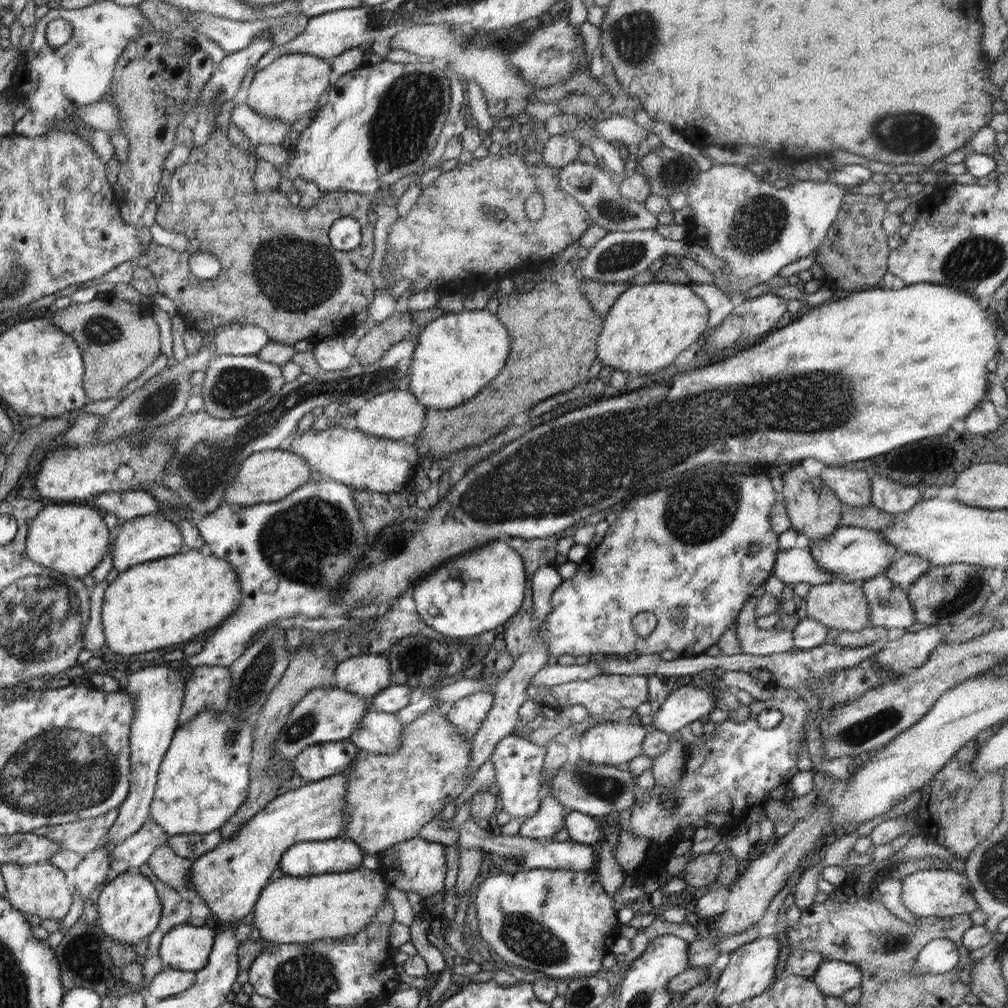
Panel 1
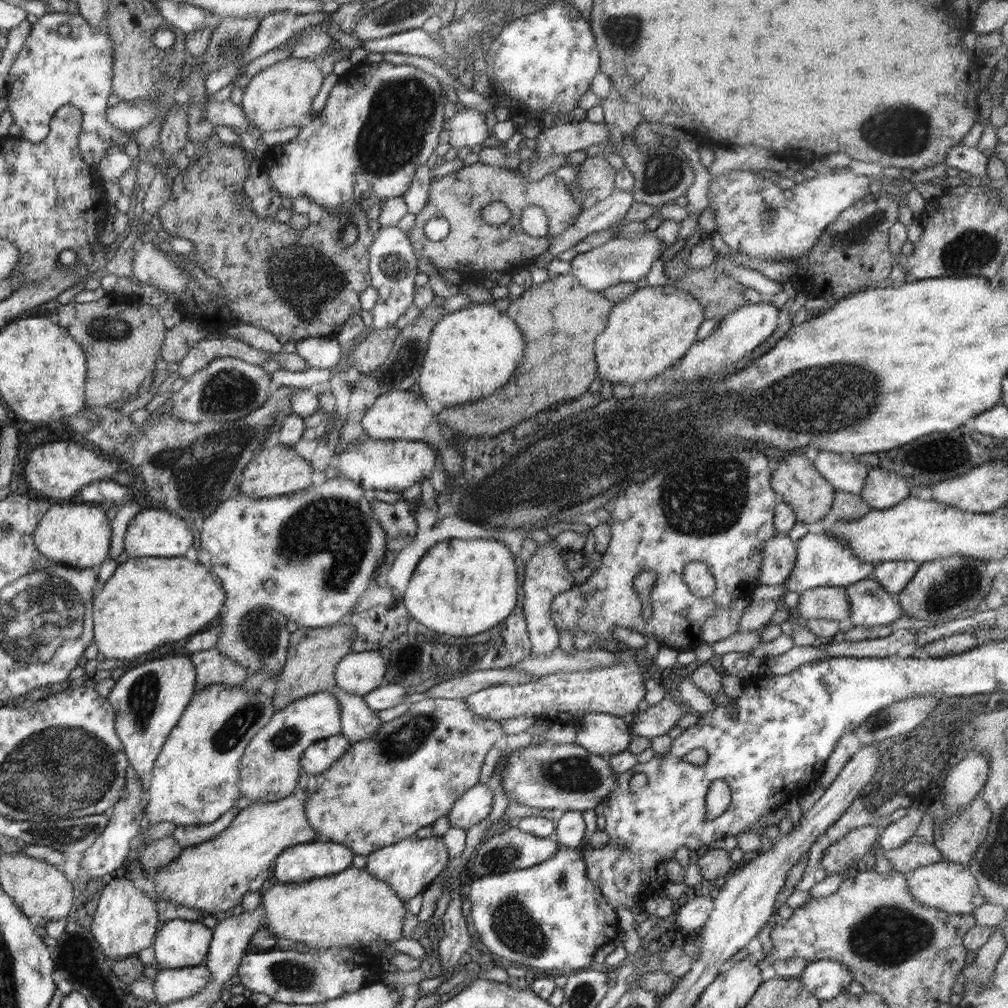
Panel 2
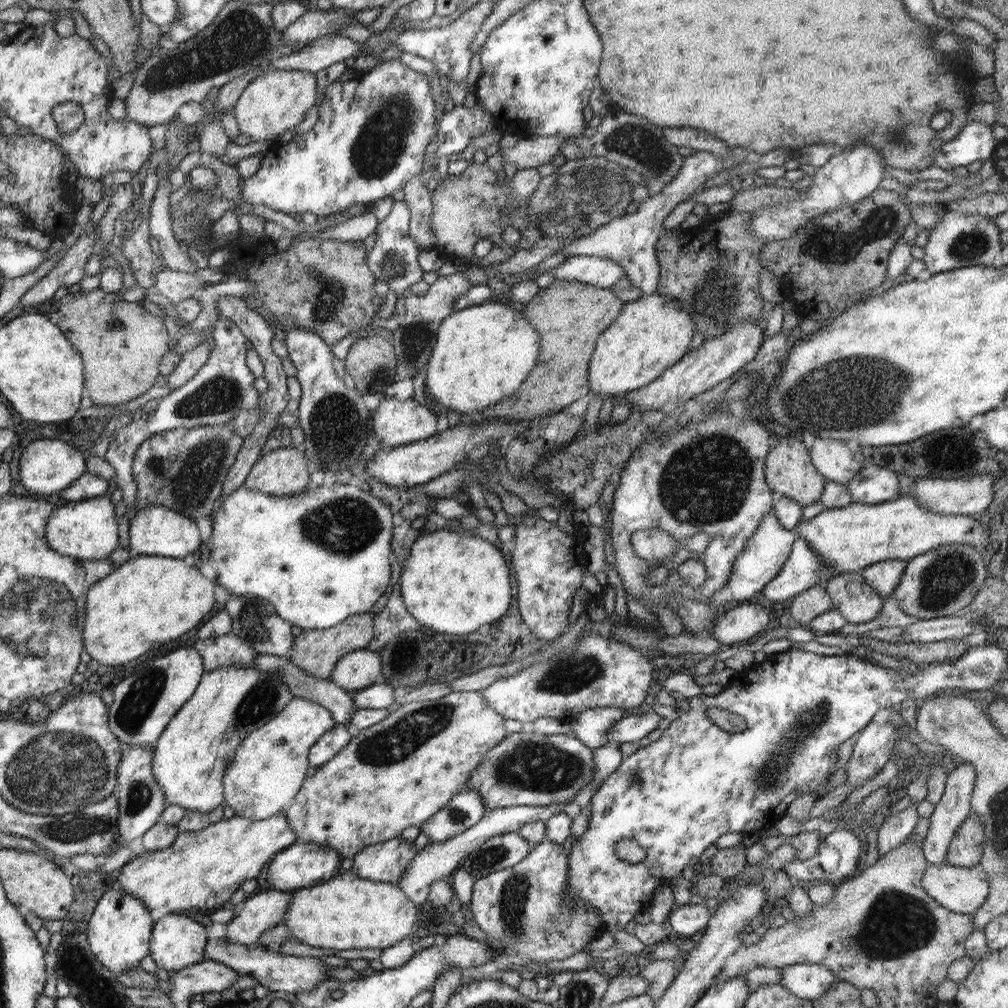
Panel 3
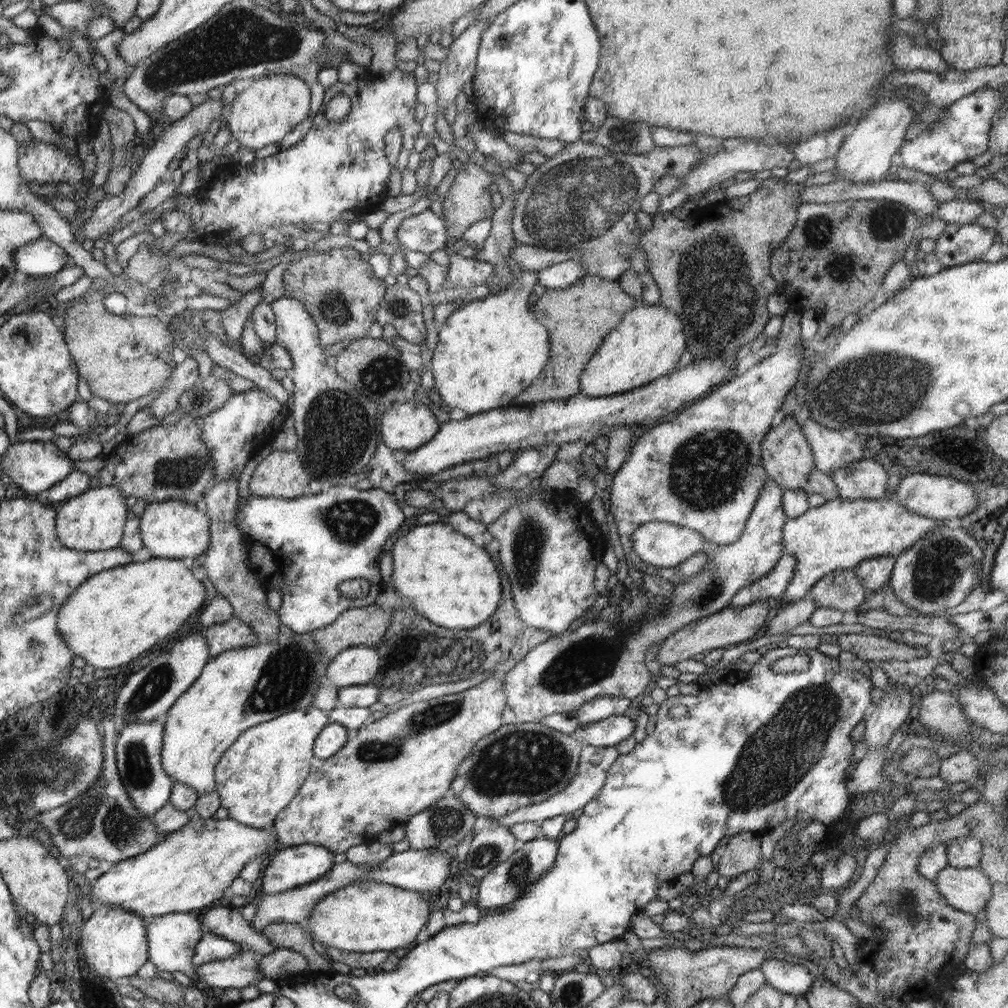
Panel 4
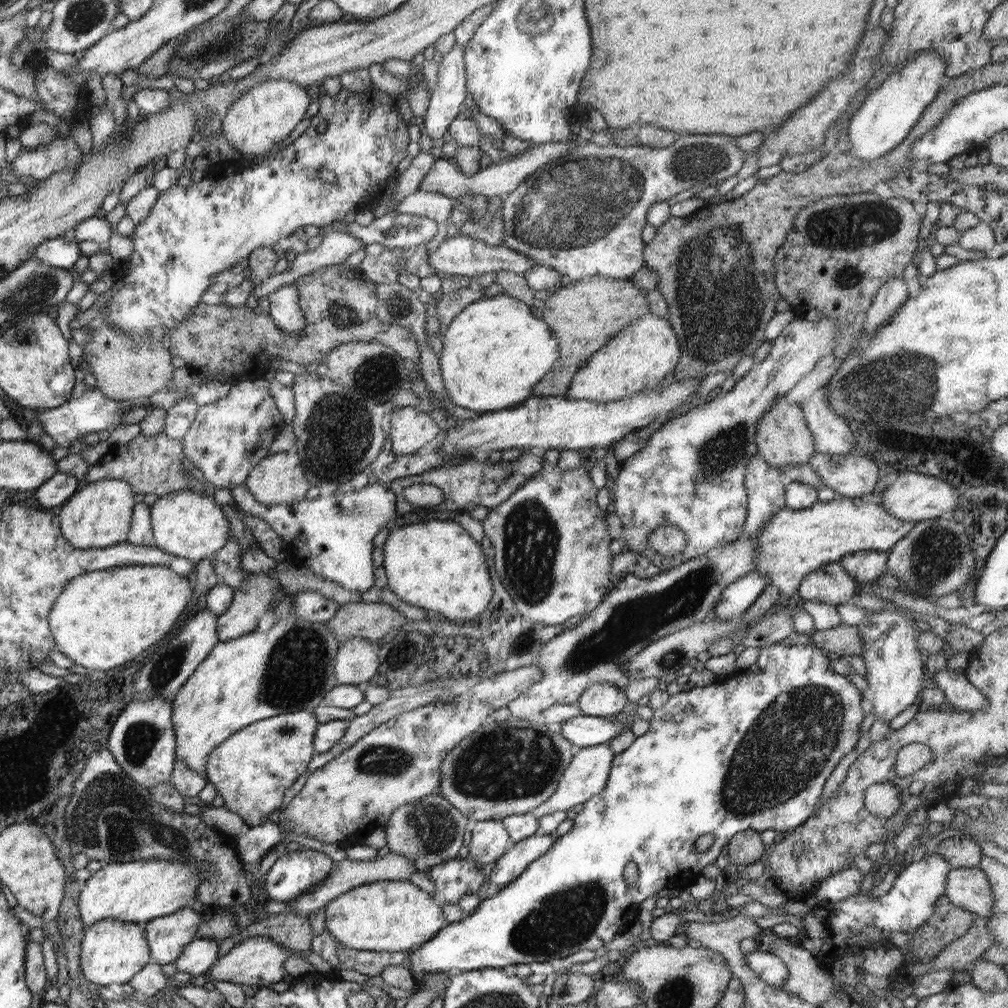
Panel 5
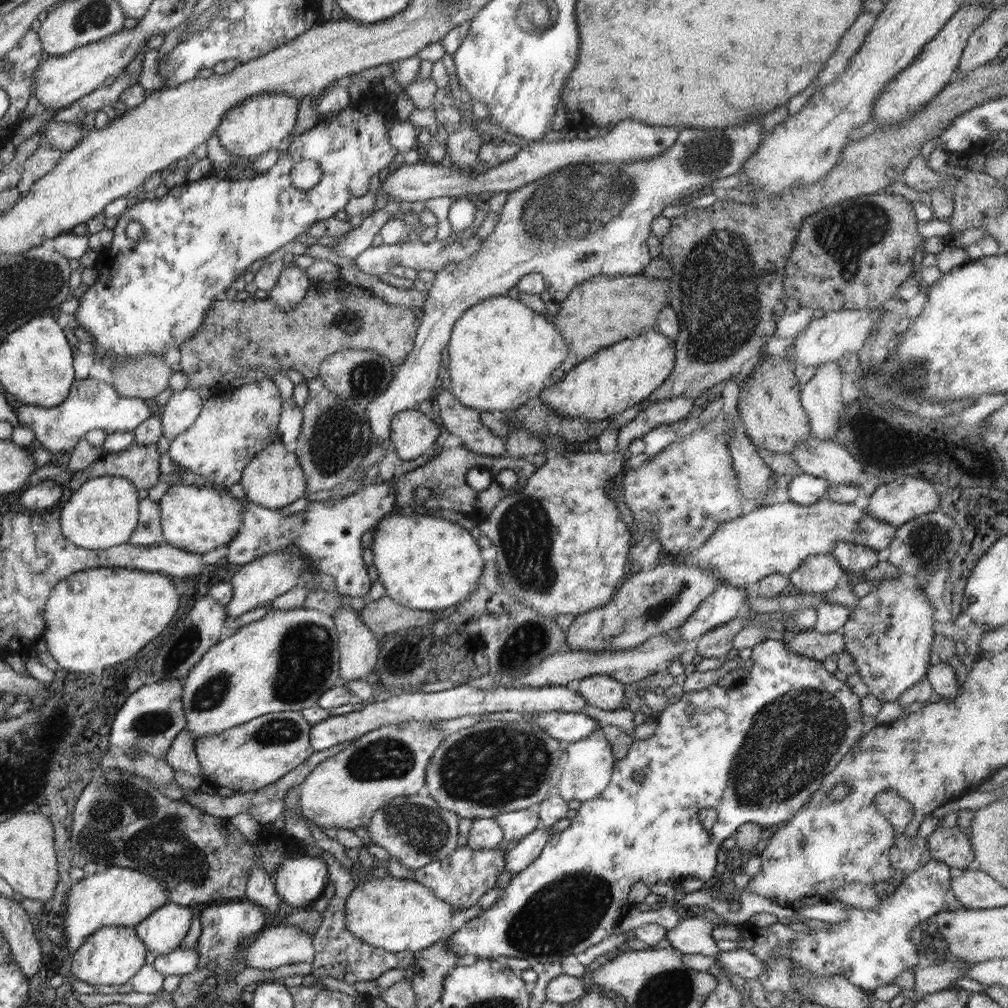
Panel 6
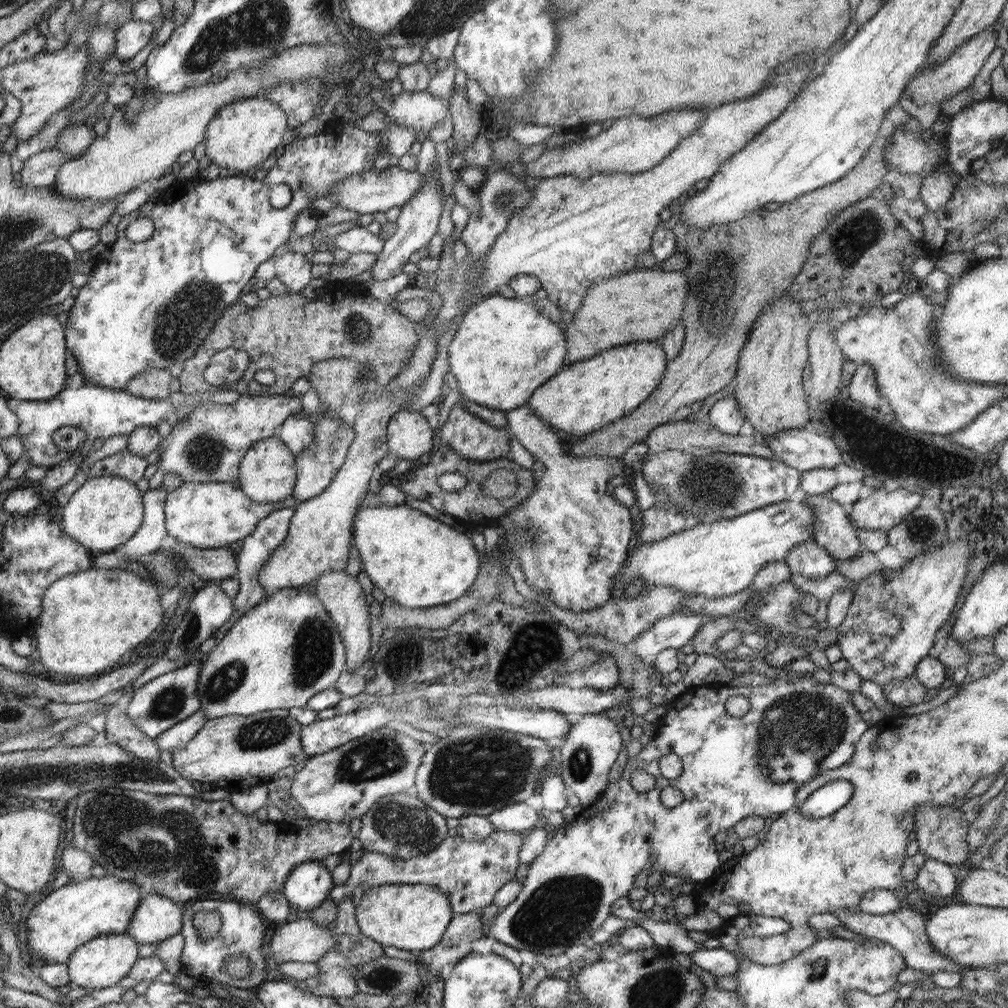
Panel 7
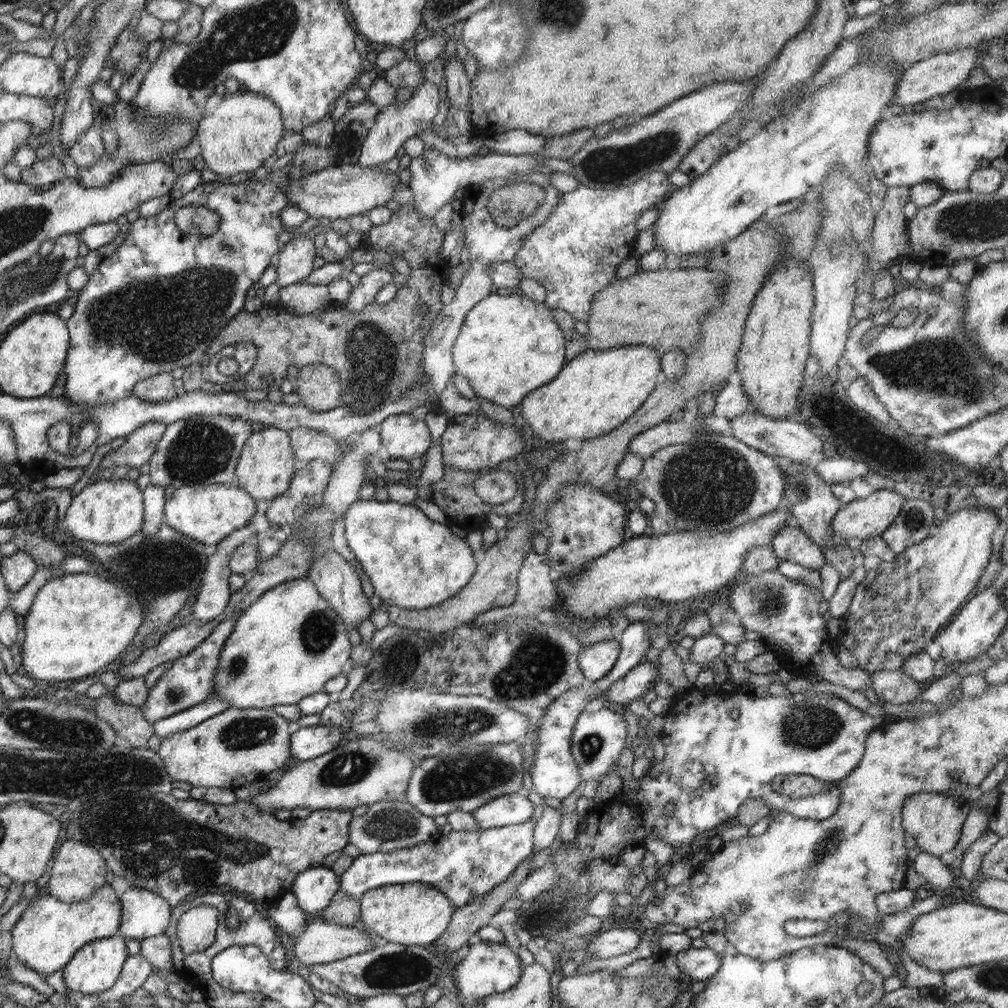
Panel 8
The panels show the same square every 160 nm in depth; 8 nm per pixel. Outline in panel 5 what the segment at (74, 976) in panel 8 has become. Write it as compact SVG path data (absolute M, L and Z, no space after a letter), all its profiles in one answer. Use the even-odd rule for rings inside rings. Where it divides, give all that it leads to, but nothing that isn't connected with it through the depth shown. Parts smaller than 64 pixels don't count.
M99 920L86 927L81 940L80 966L85 979L100 987L117 982L126 984L142 968L152 962L152 950L144 938L144 923L122 922L121 920Z

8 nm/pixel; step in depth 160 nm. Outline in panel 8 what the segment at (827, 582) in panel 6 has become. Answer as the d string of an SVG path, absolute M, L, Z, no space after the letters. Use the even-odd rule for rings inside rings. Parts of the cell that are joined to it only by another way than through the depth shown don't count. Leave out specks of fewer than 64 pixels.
M794 523L774 533L771 547L780 561L787 560L813 569L819 569L826 564L823 548Z

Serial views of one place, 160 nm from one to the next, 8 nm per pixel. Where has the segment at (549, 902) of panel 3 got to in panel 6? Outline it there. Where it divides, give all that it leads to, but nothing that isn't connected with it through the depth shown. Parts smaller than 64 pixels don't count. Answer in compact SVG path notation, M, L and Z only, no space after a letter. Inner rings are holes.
M540 827L518 840L518 844L506 853L505 870L516 874L530 866L540 856L546 843L550 840L551 833L550 830Z

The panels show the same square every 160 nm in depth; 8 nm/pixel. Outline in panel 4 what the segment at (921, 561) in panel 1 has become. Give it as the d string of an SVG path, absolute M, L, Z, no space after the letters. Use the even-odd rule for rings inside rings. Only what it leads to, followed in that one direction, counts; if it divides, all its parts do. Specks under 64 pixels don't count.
M881 556L863 560L852 569L868 591L878 592L889 582L895 562L895 556Z

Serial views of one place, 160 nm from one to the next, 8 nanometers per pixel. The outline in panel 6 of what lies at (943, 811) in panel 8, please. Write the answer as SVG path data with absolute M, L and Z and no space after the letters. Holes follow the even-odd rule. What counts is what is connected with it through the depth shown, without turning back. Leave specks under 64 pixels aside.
M938 824L938 827L926 836L926 842L932 859L939 860L949 867L967 869L967 866L974 860L973 848L968 832L963 832L960 827L945 828Z

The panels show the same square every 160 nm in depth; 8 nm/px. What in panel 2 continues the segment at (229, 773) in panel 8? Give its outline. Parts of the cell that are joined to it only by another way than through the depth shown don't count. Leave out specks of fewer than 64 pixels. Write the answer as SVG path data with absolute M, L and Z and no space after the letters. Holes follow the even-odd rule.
M329 691L318 692L301 699L296 699L281 711L276 711L268 724L254 735L250 748L246 748L246 756L242 758L242 798L252 800L253 804L277 802L294 793L300 778L300 754L319 741L341 733L340 709L338 701Z

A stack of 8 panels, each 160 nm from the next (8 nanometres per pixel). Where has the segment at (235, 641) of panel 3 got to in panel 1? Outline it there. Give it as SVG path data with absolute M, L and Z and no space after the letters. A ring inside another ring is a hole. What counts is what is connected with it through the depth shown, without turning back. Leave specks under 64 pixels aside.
M198 666L184 684L183 710L179 726L188 724L204 709L225 712L230 702L232 674L228 667Z

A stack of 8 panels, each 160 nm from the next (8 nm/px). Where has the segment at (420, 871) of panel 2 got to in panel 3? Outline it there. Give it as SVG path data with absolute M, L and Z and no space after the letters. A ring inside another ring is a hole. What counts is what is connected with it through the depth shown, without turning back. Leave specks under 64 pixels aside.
M398 836L357 852L351 858L351 871L364 880L397 885L406 865L413 861L412 858L418 851L421 850L416 850L414 842Z

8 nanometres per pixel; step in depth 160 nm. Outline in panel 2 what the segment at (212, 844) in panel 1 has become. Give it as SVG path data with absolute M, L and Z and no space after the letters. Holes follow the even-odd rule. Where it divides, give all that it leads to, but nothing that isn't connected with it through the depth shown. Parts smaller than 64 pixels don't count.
M232 807L228 812L222 814L218 820L212 822L212 824L178 825L172 835L176 839L176 842L184 849L201 842L206 842L220 835L223 830L226 830L236 818L238 812L240 812L238 809Z

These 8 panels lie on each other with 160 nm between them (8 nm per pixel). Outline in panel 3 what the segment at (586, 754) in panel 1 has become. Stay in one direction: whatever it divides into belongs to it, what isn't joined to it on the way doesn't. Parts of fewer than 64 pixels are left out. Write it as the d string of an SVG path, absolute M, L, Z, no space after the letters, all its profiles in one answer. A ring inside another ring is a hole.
M596 707L581 712L570 723L574 736L590 749L607 744L609 728L626 715L626 711L612 707Z

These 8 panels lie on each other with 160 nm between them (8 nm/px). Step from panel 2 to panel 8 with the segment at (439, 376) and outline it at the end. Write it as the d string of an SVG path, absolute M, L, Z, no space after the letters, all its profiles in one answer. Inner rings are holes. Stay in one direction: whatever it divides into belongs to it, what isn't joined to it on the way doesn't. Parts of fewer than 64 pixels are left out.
M517 291L490 293L466 315L460 329L460 336L453 346L453 363L456 372L468 378L477 398L491 400L503 408L512 410L522 399L536 388L548 384L565 365L566 339L562 329L554 320L552 309L543 302L524 297Z

